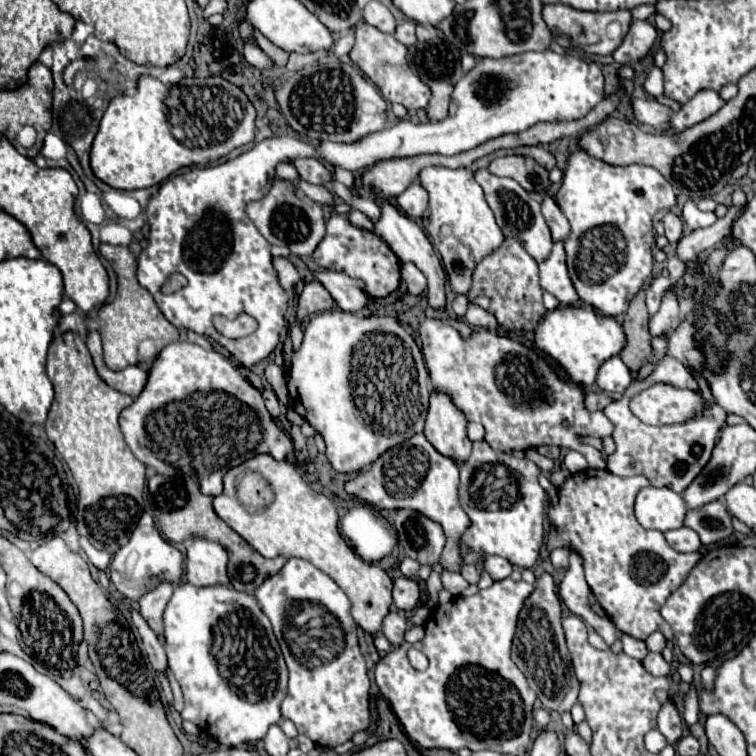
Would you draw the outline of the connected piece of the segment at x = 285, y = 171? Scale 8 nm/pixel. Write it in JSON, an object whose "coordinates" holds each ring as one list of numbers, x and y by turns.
{"coordinates":[[283,161,283,163,277,165,277,177,279,177,279,179,285,179,285,181,293,181,293,179,299,177,299,173,297,173,297,169,293,167,293,163]]}

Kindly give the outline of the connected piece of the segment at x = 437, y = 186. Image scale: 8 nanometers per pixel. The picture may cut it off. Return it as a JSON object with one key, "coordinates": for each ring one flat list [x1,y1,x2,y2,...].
{"coordinates":[[427,167,419,173,419,183,429,193,429,207,425,211,427,237,441,257,451,289,455,293,469,293,473,267,485,255,493,253,505,237,501,235,501,229,493,219,493,211,489,211,481,185,473,179,471,169]]}

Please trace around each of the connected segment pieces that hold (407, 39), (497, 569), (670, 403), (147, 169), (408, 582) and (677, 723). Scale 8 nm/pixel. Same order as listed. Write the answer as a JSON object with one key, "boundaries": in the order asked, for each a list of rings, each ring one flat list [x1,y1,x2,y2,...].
{"boundaries":[[[405,21,405,23,401,23,399,27,397,27,397,31,395,31,395,39,399,41,399,43,403,43,403,45,415,45,417,43,417,37,415,37,415,23,413,21]],[[491,555,491,557,485,559,485,569,487,569,489,575,497,581,497,579,505,579,505,577,509,577,511,571,513,571,513,565,511,565,507,559,503,559,503,557,495,557,495,555]],[[655,383,631,399,631,411,647,425,675,425,693,417,701,409,703,397,693,389]],[[141,77,135,95,119,95,119,97,111,99,111,103,109,103,109,107,107,107,103,119,101,119,101,125,99,125,99,131,95,135,93,147,91,147,91,169,93,169,95,177,99,177,103,183,107,183,113,189,127,189,127,191,131,191,131,189,143,189,143,187,159,185,161,181,165,181,171,173,175,173,181,167,187,167,187,165,205,165,209,161,217,161,217,159,225,157,227,153,231,153,233,149,251,143,253,137,255,137,255,109,251,105,251,101,245,97,245,93,239,87,235,87,233,83,225,81,223,77,181,79,177,85,163,85,159,79]],[[407,577,395,579,395,583,393,583,393,605,397,609,411,611,411,609,415,609,419,599,421,599,421,589,419,589,415,579,407,579]],[[667,701,661,707,657,723,659,723,659,731,665,735,669,745,673,745,673,743,677,743,681,739,681,735,683,735,683,719,681,719,677,707,673,705,673,701]]]}

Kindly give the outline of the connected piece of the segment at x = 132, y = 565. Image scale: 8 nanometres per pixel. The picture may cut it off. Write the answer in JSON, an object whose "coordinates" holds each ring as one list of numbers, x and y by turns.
{"coordinates":[[143,513,129,543,125,547,121,547,121,551,117,551,113,557,113,565,109,567,109,577,111,577,113,585,127,599,137,601,149,587,153,587,153,583,157,583,161,579,179,583,181,575,183,575,183,555,171,543,161,539,153,517,149,513]]}

